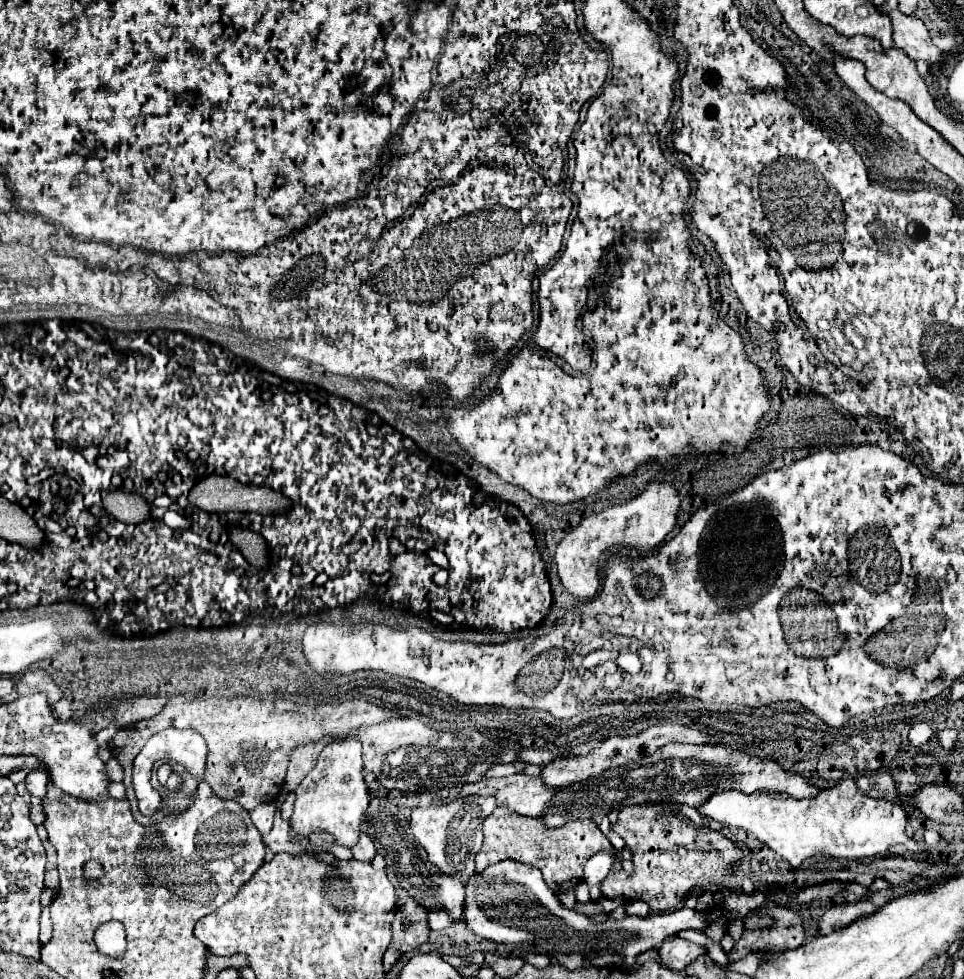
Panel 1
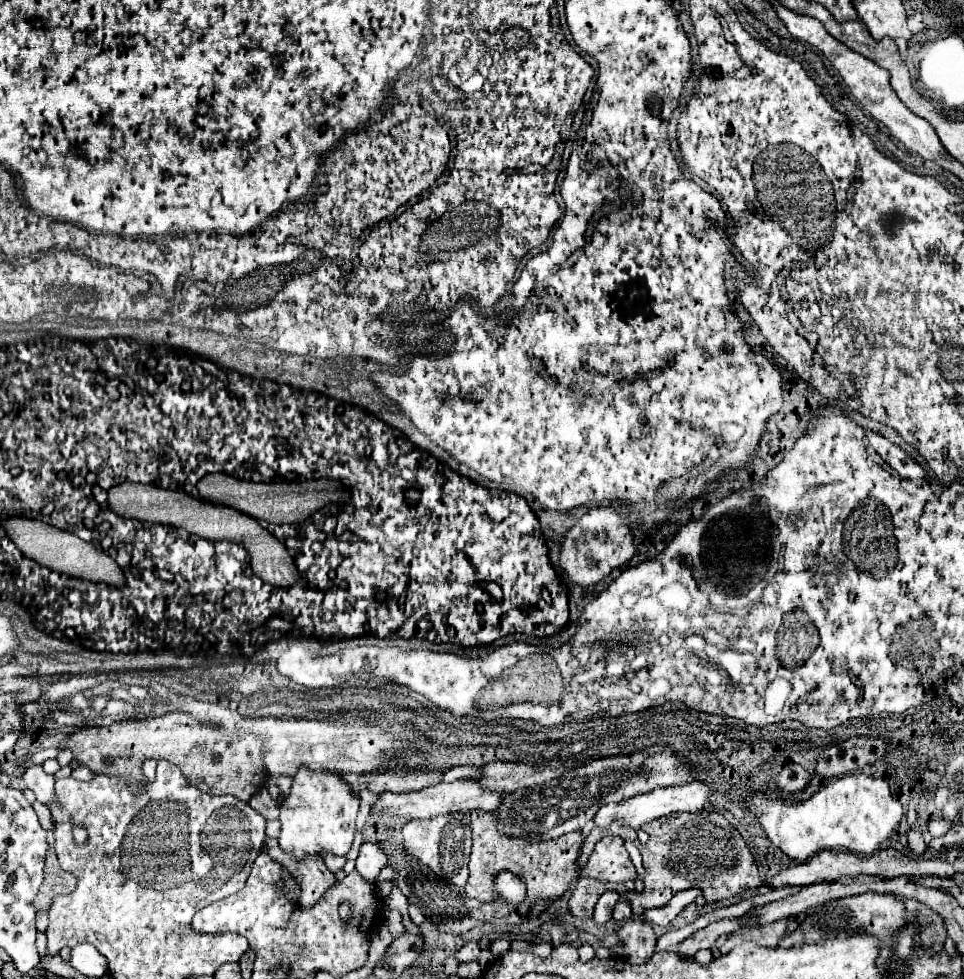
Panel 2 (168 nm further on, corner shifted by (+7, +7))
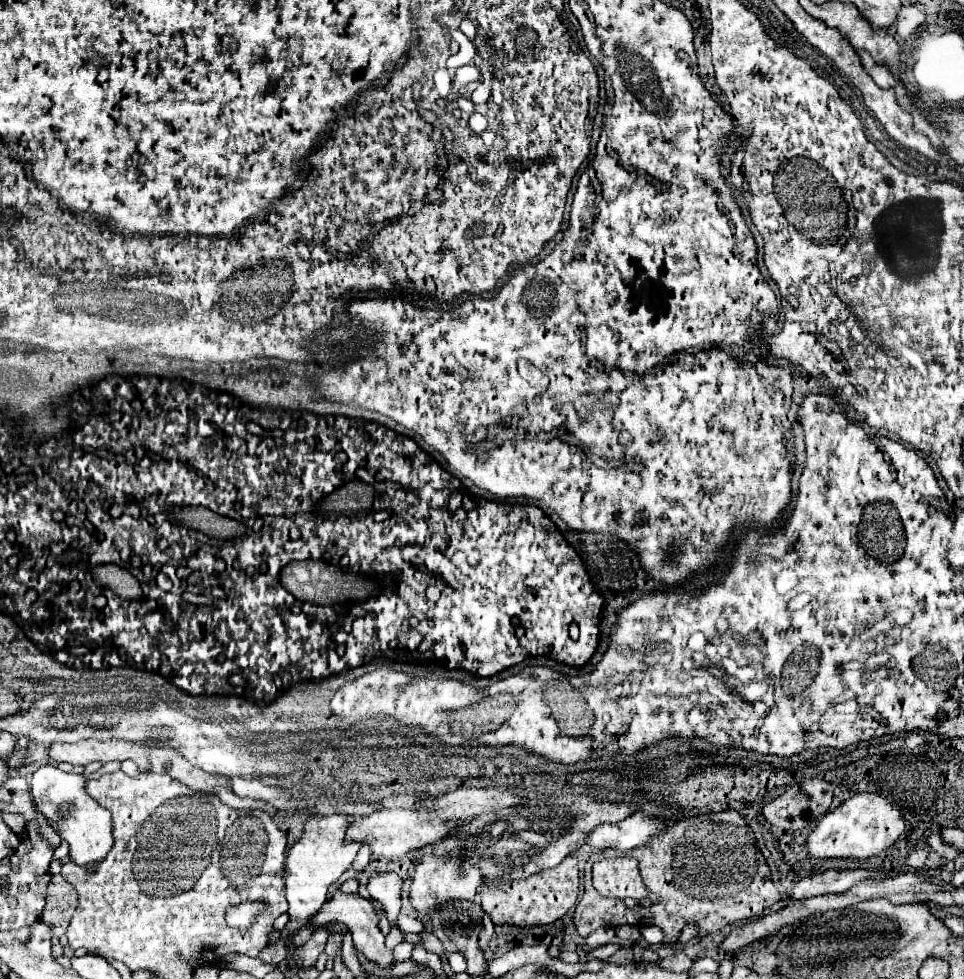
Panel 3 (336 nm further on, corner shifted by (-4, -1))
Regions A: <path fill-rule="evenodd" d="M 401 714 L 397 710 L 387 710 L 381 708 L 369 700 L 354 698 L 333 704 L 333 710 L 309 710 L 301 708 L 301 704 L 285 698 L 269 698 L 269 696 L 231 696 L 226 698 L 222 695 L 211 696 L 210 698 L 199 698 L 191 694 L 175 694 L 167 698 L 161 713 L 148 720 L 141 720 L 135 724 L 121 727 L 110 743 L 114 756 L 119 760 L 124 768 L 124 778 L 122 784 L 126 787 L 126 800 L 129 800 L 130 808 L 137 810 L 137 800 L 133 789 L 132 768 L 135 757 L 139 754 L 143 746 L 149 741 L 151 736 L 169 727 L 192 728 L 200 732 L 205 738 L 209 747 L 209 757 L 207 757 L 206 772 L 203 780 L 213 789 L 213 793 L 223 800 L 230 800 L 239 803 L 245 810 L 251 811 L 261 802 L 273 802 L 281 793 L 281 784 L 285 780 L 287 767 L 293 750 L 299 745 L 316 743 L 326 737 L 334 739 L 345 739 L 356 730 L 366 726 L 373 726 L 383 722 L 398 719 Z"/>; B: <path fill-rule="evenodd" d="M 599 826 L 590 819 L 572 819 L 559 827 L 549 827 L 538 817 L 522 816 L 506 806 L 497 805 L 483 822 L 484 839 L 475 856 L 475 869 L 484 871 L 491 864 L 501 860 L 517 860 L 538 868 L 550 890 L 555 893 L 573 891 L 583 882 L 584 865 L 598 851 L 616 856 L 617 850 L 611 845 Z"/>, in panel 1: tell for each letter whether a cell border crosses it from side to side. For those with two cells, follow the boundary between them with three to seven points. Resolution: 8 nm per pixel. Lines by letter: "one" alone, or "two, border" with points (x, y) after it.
A: one
B: one

